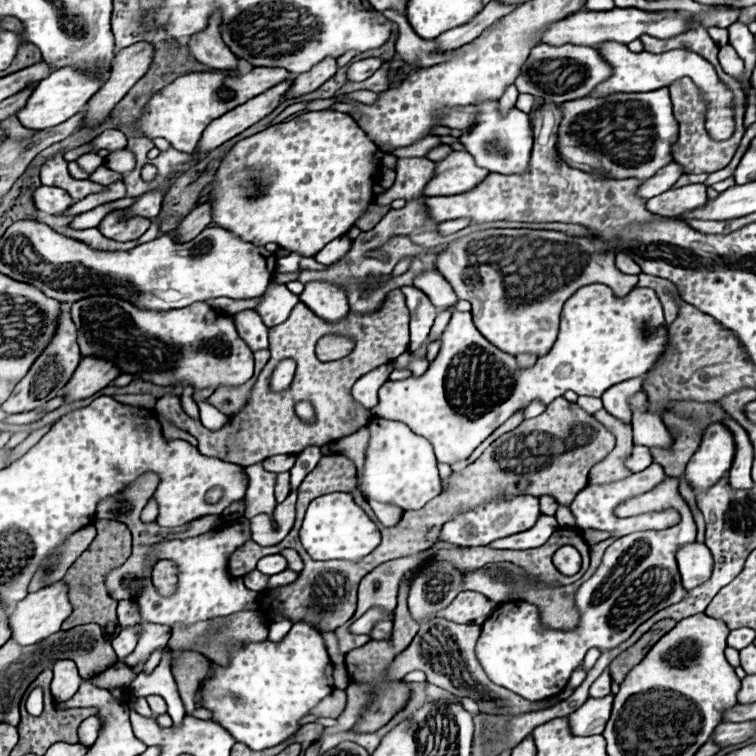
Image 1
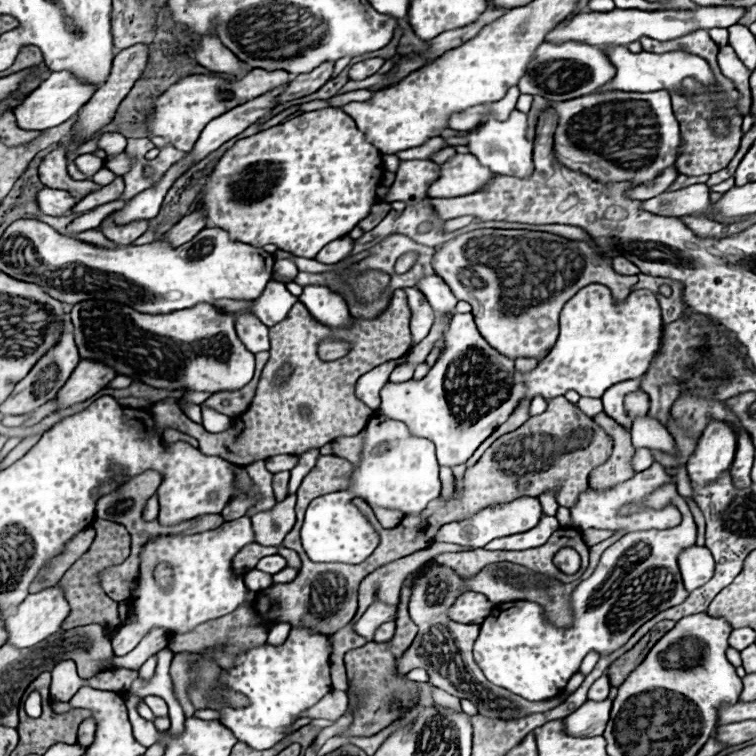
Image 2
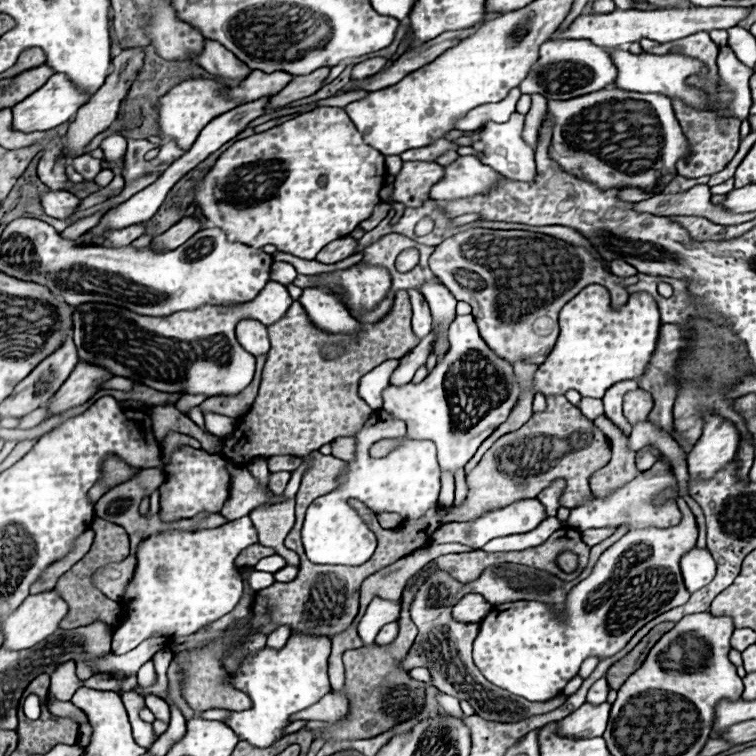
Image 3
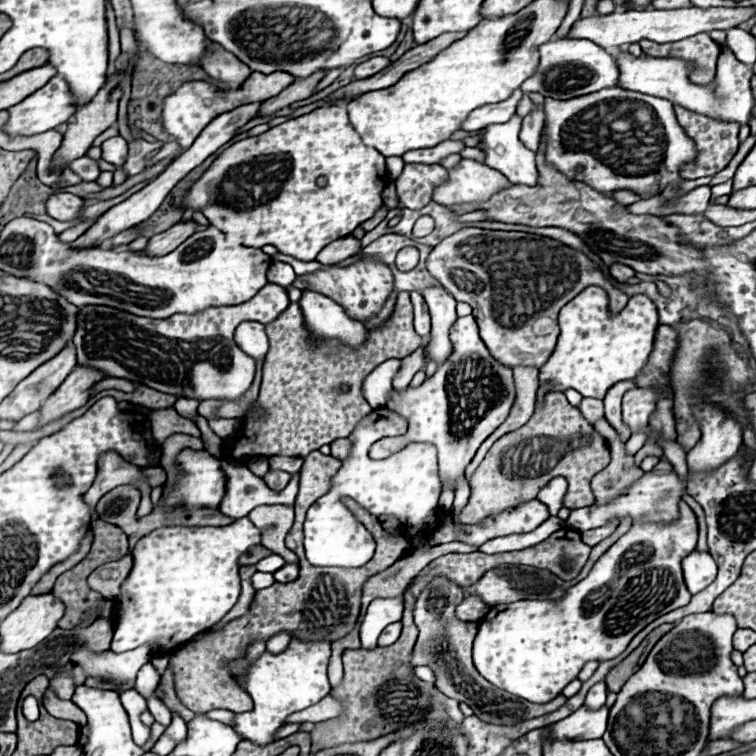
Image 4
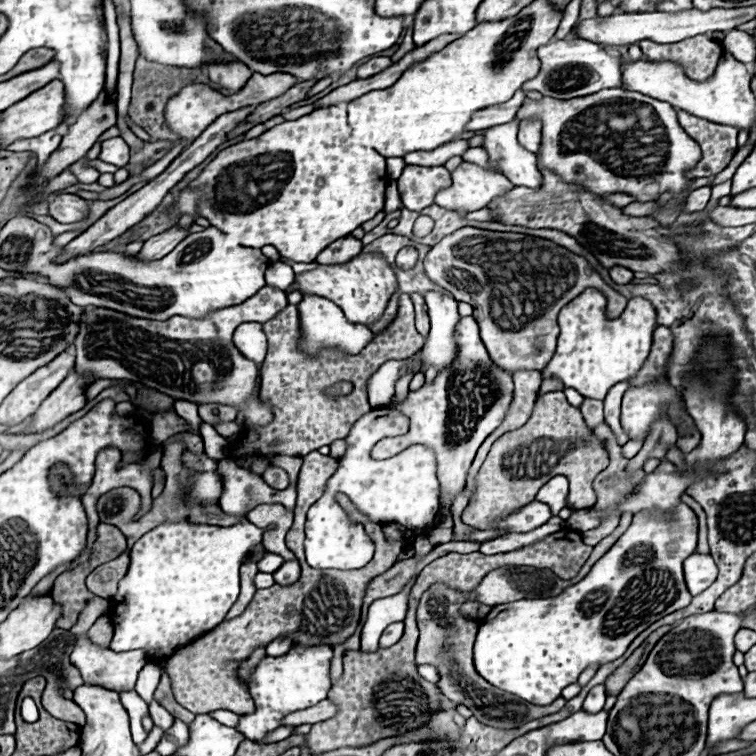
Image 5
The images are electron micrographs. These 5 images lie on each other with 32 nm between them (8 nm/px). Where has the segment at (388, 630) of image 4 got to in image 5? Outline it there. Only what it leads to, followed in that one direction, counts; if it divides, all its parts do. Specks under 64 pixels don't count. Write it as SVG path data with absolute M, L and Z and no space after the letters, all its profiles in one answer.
M404 622L390 624L380 636L380 648L390 648L392 644L396 644L402 638L402 632L404 632Z

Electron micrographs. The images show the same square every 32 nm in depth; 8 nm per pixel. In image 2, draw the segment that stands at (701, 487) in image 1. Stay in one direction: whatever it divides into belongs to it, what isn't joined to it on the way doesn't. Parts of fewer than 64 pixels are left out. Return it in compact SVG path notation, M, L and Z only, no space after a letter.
M712 420L700 436L700 442L686 464L688 478L694 486L714 482L724 470L730 468L736 454L736 434L720 420Z

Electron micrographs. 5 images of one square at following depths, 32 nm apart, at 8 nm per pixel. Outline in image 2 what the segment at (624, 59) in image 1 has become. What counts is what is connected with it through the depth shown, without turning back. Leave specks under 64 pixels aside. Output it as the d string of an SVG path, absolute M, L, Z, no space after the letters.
M604 46L602 48L612 66L616 68L616 76L600 86L596 92L610 92L610 90L622 90L622 92L656 92L656 90L666 90L676 76L684 78L684 56L664 56L664 54L632 54L624 46Z

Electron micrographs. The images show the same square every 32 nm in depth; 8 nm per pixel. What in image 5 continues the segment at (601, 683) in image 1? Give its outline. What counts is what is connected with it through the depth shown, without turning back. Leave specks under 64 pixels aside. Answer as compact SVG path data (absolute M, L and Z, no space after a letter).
M598 684L588 692L588 696L584 700L584 710L586 712L600 712L600 708L604 708L604 700L606 700L604 684Z

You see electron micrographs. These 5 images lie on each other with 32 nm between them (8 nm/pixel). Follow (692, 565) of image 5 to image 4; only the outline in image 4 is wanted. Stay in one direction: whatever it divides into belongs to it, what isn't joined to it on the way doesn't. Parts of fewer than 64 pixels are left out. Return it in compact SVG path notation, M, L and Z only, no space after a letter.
M694 550L682 560L684 570L684 582L690 590L690 594L696 594L704 590L714 578L716 578L716 562L708 552Z

